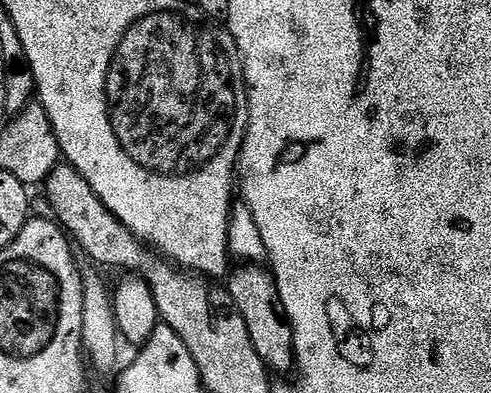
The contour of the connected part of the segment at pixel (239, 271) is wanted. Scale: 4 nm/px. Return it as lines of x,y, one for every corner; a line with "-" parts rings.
239,265
230,272
225,286
230,291
235,308
245,317
245,329
249,329
249,338
253,340
253,349
257,349
257,357
266,365
268,372
279,377
296,370
295,334
287,316
287,307
281,301
279,290
275,284
275,276
263,265

